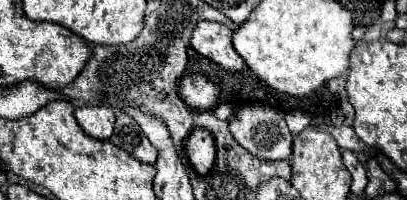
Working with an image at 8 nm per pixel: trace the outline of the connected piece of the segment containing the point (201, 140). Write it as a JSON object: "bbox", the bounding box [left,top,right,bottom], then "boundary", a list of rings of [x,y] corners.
{"bbox":[184,128,216,176],"boundary":[[[198,128],[196,132],[192,130],[184,144],[184,150],[198,176],[208,176],[216,160],[216,146],[212,134],[208,130],[198,130]]]}

